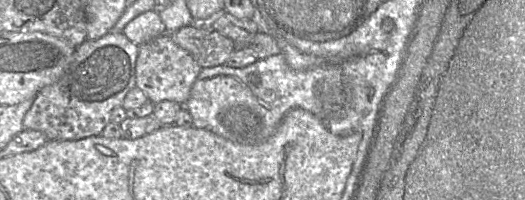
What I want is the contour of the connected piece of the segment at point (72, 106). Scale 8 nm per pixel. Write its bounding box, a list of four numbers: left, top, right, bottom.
[23,32,139,141]

